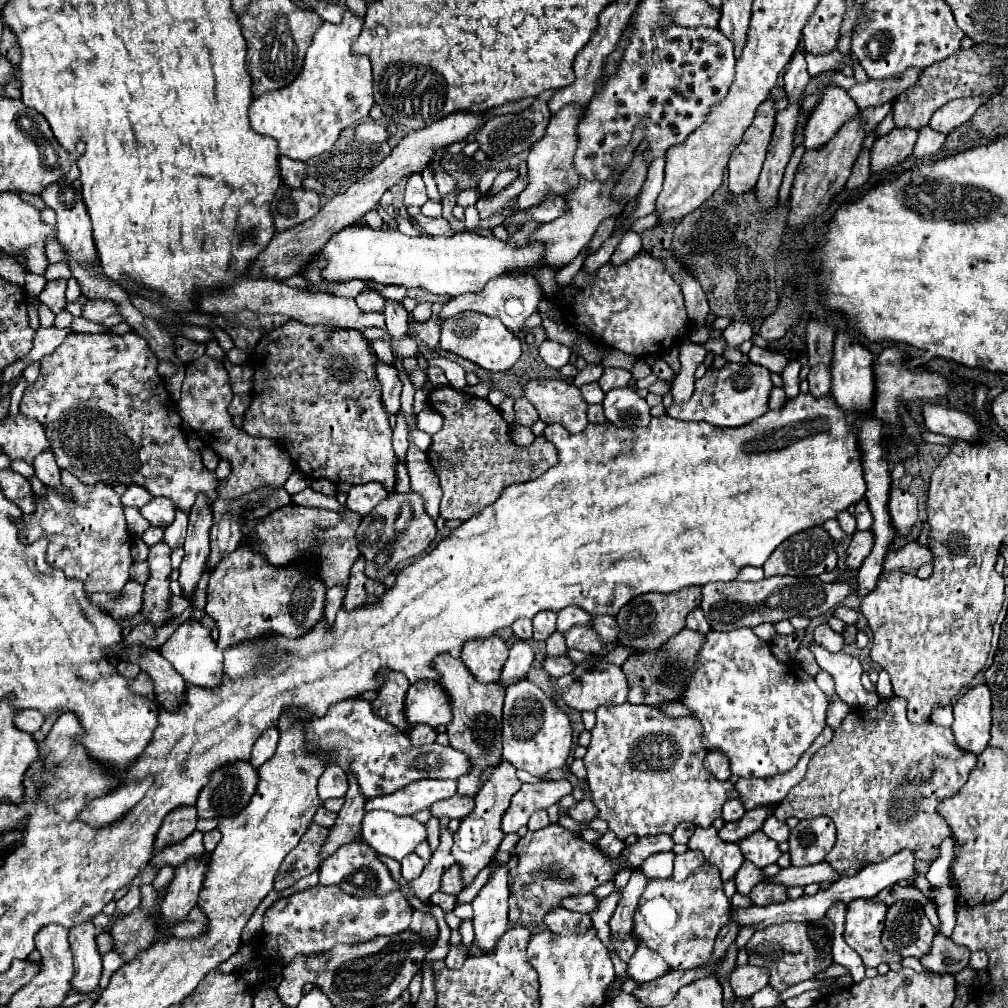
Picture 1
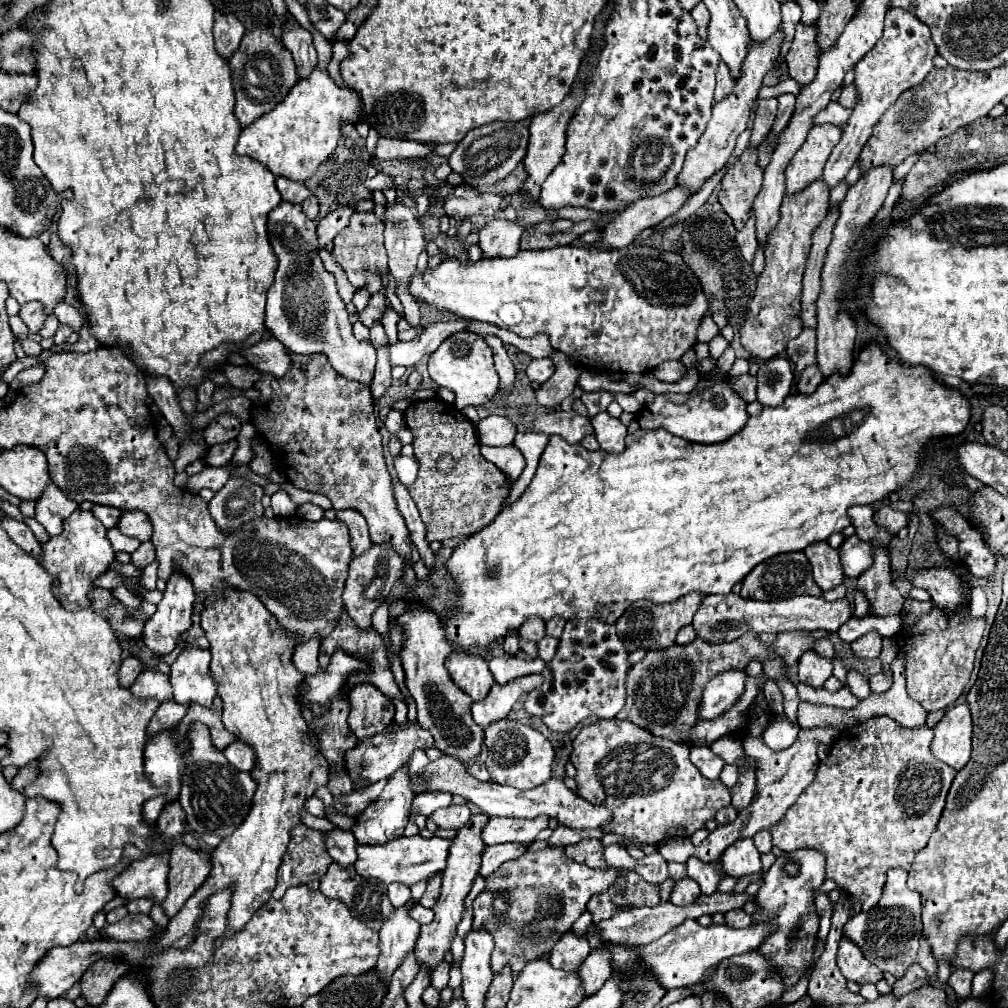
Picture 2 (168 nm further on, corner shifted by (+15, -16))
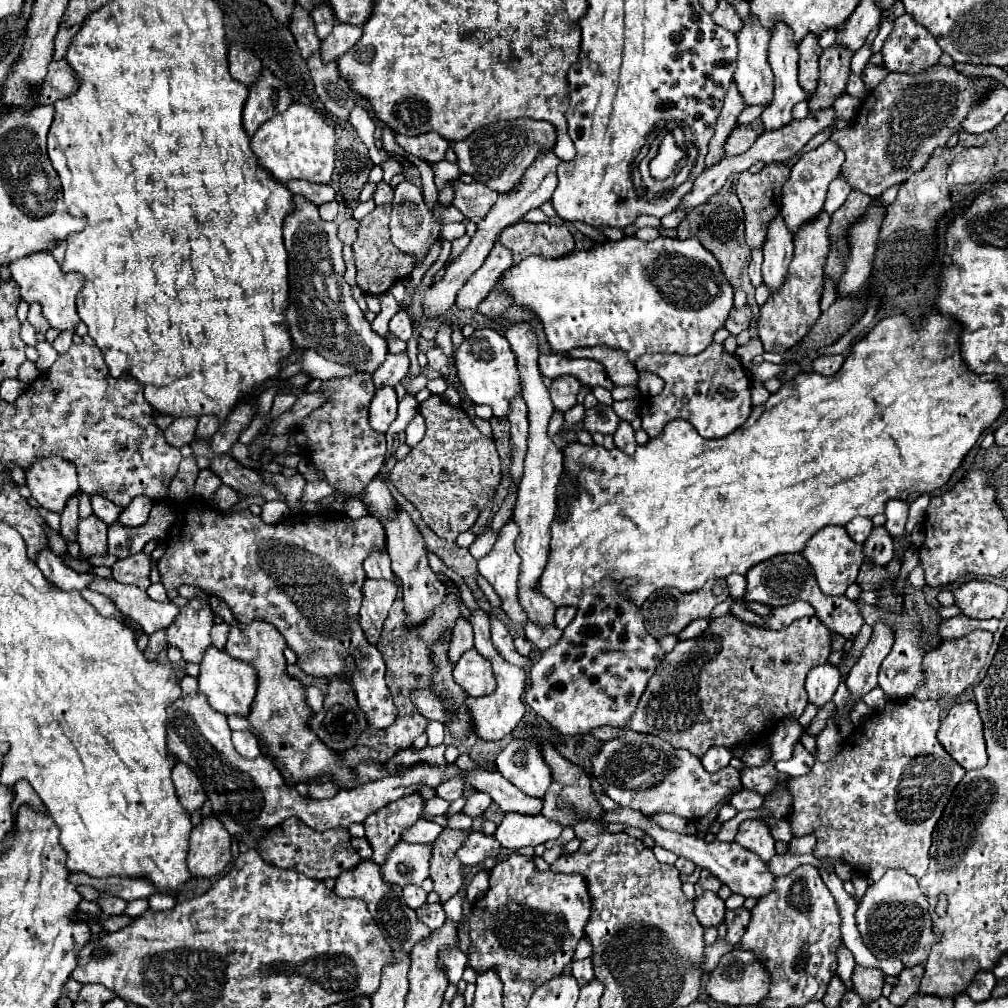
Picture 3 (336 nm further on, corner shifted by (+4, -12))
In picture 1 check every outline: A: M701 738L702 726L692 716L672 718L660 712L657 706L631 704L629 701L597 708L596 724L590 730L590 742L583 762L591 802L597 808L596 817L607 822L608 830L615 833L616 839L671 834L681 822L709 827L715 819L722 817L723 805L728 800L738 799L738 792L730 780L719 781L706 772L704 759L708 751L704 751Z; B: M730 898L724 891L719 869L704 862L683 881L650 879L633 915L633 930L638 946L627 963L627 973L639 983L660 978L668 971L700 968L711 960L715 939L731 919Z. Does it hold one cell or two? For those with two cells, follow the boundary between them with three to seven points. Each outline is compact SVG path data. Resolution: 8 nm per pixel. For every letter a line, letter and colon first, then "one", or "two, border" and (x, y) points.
A: one
B: two, border (638, 943), (643, 942), (655, 951), (666, 962), (670, 970)

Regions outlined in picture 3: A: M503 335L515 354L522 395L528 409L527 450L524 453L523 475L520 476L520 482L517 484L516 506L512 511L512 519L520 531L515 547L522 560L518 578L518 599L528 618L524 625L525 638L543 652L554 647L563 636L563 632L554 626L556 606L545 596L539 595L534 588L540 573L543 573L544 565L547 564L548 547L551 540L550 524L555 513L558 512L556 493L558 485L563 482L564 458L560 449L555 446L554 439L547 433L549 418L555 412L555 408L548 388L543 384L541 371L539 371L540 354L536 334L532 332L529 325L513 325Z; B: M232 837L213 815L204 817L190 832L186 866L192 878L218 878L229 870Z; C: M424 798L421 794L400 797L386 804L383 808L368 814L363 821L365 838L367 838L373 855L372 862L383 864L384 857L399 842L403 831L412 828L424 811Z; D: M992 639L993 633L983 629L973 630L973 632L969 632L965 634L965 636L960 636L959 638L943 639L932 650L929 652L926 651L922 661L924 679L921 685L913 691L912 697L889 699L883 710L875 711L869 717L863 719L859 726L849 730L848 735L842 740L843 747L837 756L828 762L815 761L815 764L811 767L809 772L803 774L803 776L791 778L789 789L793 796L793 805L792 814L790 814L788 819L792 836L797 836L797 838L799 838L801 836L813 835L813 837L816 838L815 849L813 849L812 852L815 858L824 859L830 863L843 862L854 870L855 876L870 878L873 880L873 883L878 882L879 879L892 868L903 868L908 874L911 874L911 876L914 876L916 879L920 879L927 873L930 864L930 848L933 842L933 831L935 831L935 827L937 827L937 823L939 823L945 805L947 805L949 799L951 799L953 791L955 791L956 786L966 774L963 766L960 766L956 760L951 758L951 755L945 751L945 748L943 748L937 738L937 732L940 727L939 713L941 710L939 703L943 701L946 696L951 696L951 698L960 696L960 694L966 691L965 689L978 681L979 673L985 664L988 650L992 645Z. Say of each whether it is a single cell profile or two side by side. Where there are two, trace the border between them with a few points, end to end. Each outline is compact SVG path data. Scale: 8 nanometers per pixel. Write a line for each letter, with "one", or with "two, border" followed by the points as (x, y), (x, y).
A: two, border (528, 618), (532, 623), (540, 626), (553, 624)
B: one
C: one
D: two, border (911, 697), (922, 700), (934, 698), (939, 701)

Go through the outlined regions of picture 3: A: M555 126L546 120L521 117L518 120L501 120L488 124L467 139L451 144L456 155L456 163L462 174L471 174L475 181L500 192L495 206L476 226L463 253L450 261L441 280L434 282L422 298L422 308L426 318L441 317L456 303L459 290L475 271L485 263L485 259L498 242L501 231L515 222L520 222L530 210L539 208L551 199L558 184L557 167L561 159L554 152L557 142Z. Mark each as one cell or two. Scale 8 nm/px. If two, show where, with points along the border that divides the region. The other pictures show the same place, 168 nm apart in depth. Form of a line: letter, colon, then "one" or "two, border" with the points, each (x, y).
A: two, border (552, 147), (544, 148), (525, 169), (518, 181), (512, 187), (500, 193)

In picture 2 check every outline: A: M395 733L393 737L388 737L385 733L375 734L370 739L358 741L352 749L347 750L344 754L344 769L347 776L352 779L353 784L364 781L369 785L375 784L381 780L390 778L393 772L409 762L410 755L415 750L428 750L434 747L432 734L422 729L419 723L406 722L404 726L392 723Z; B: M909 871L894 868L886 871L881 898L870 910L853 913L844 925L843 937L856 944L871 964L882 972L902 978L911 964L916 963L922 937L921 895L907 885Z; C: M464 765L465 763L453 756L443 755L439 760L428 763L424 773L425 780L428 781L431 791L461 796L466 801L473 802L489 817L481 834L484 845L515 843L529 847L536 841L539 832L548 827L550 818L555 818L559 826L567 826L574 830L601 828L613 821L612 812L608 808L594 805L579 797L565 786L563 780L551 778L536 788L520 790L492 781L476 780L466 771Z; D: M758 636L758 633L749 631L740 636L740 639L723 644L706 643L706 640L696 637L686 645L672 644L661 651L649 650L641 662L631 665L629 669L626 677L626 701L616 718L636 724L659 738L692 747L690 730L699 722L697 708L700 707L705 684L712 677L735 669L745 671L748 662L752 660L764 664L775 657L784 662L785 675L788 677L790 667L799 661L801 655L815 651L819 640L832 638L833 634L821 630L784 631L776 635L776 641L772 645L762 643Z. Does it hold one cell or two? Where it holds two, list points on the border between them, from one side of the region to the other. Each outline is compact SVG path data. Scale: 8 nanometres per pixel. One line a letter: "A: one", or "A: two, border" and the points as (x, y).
A: one
B: one
C: two, border (489, 817), (497, 815), (531, 818), (545, 815), (548, 819)
D: one

